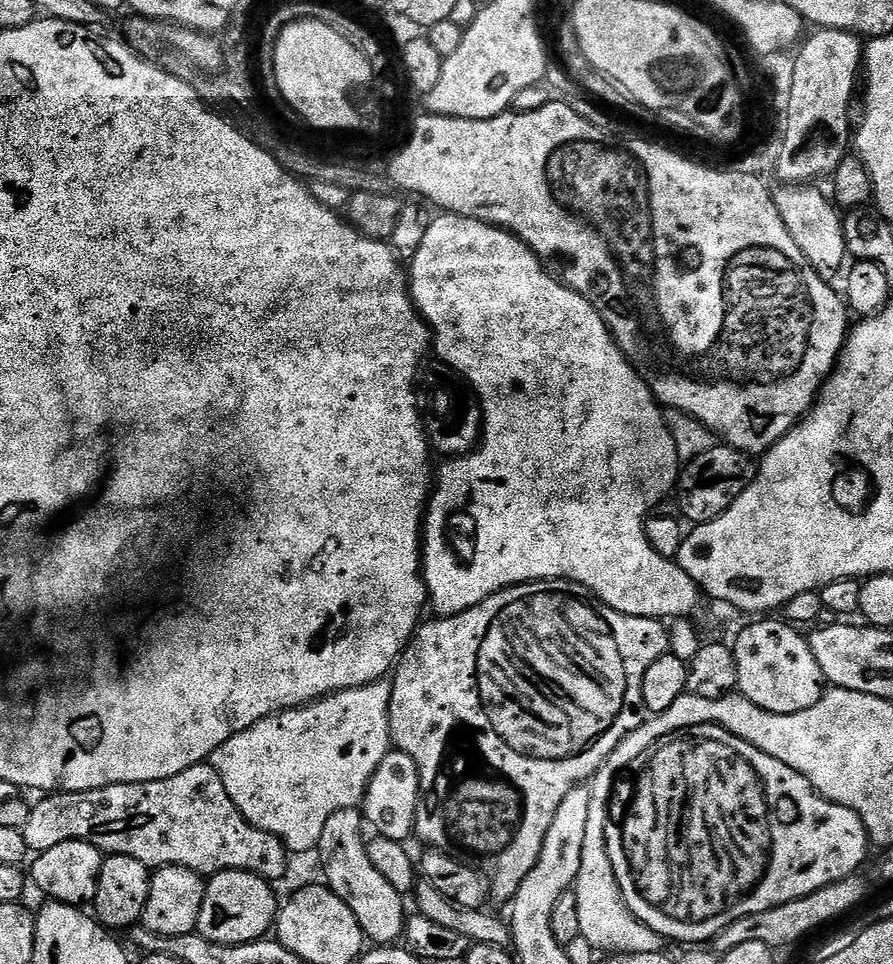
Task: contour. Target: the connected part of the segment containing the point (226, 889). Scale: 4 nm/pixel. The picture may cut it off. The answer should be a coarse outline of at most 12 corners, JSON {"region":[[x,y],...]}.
{"region":[[238,870],[204,885],[200,935],[252,944],[273,931],[272,888]]}

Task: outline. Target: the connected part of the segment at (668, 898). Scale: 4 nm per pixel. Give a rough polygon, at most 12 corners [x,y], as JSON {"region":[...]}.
{"region":[[718,724],[651,753],[610,848],[665,941],[861,871],[854,810]]}

